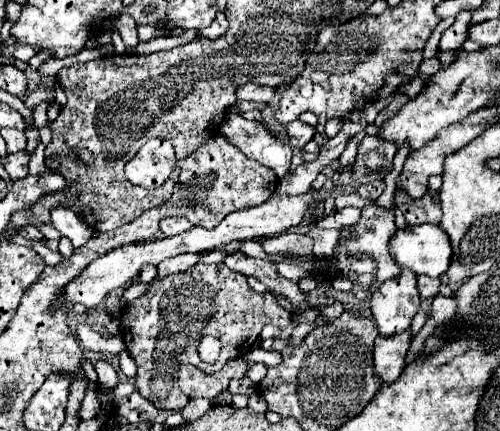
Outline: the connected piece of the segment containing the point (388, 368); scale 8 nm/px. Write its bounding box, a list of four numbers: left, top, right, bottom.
[374,329,410,383]

